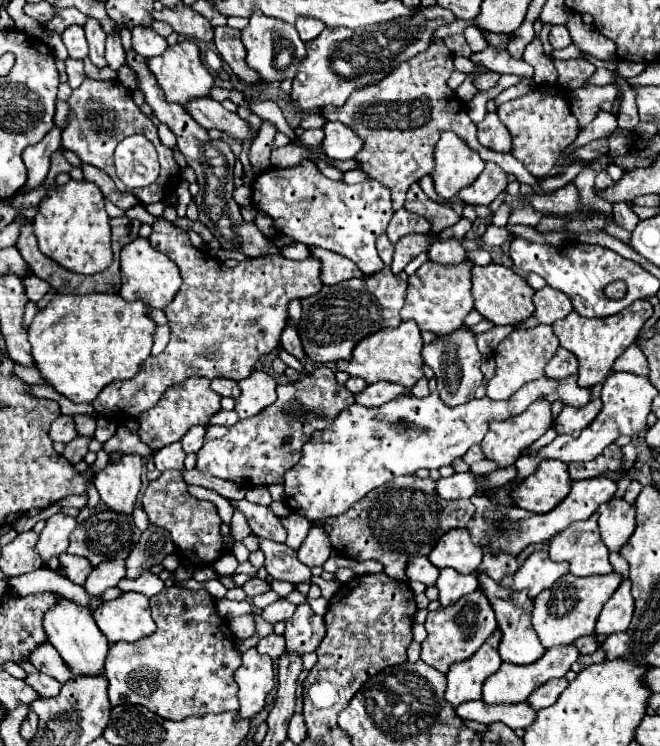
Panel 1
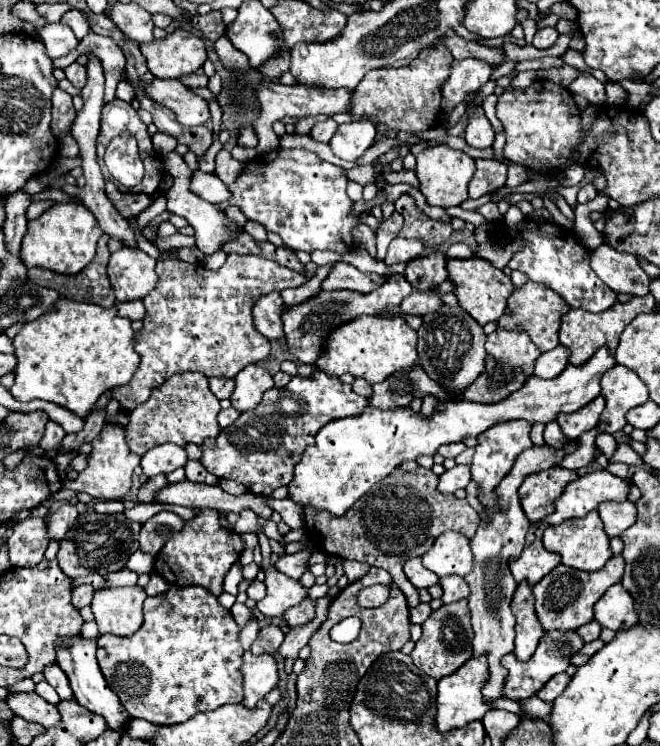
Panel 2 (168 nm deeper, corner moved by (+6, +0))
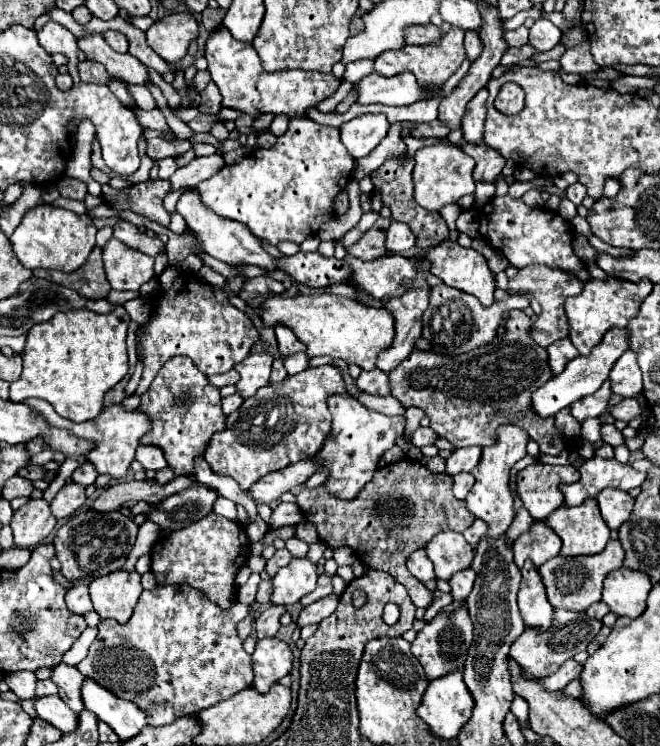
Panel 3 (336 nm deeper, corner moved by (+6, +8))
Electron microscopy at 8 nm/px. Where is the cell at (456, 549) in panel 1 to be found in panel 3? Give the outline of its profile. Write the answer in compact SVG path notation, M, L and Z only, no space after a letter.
M445 530L433 536L425 550L429 560L435 564L435 576L441 580L449 580L455 572L469 568L473 560L473 548L463 538L463 534L453 530Z

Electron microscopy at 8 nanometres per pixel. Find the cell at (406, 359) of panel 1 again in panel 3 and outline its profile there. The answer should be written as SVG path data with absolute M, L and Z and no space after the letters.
M319 294L319 296L271 296L263 304L263 324L275 326L285 324L293 332L297 332L297 338L307 346L307 356L329 356L337 360L345 360L347 364L357 364L363 370L373 370L377 356L393 344L393 332L395 332L395 320L393 314L387 312L387 308L369 308L361 302L343 298L343 296L331 296L331 294Z

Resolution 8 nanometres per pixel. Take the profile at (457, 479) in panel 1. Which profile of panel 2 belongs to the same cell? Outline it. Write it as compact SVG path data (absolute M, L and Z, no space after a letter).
M457 464L455 468L451 470L445 470L443 476L439 476L439 490L443 494L451 494L459 488L465 488L471 480L471 472L469 472L469 466L467 464Z

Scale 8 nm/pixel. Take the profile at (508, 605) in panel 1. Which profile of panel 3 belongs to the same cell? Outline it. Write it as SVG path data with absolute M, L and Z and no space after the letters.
M531 560L525 562L521 568L521 588L519 588L519 610L523 616L523 622L527 628L545 630L551 624L551 604L545 596L545 586L541 582L541 576Z

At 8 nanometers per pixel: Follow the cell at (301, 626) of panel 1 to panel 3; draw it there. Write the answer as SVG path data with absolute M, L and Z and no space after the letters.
M321 574L319 580L317 580L317 588L315 588L313 592L309 592L307 596L303 596L303 598L299 600L299 604L305 608L305 606L317 602L317 600L323 598L323 596L329 596L331 592L333 592L333 588L331 588L331 578L329 578L327 574Z

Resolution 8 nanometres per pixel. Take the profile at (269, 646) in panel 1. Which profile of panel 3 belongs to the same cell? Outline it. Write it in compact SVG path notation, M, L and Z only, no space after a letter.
M269 606L265 612L261 612L255 620L255 636L259 640L263 638L275 638L275 634L279 632L281 624L279 618L285 612L285 606Z

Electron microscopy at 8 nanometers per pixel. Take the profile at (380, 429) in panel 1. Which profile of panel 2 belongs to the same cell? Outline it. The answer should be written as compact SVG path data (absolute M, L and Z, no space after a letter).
M599 348L583 366L567 366L557 378L543 380L531 376L531 380L513 396L499 404L473 404L473 402L449 402L443 412L435 412L431 418L411 412L409 408L397 408L385 412L379 408L365 408L361 416L339 418L315 436L315 446L307 448L295 466L295 478L287 486L291 500L303 506L315 506L335 516L343 516L373 484L381 482L387 474L397 470L405 460L415 460L421 454L435 456L443 444L461 442L467 436L479 436L487 428L507 420L527 420L529 424L553 422L561 412L571 414L589 404L601 394L601 376L617 364L609 348Z

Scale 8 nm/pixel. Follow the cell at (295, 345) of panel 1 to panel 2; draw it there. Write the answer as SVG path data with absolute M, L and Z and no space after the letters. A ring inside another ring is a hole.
M273 291L261 296L252 309L254 324L269 340L285 339L281 320L283 300L279 292ZM275 298L275 302L271 302Z

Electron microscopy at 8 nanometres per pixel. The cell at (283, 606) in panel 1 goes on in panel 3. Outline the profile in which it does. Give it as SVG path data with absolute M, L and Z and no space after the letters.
M293 558L291 564L277 570L271 582L273 582L271 604L281 606L297 604L305 594L313 592L317 584L315 564L311 564L307 558Z

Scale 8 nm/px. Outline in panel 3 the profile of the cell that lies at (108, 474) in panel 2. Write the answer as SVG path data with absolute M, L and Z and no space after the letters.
M25 400L23 404L29 404L31 408L37 408L37 412L43 412L45 420L51 422L55 428L65 428L65 430L73 432L75 436L93 442L95 448L91 448L87 452L87 460L95 466L97 474L109 474L111 478L123 478L127 474L131 462L135 460L135 452L139 448L139 440L149 430L149 418L143 412L139 412L139 410L127 412L119 404L103 408L103 412L97 418L81 422L81 424L57 416L57 412L53 412L53 406L49 402L45 402L45 400Z

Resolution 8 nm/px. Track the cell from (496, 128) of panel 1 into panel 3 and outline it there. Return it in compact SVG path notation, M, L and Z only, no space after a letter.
M481 88L467 104L467 112L463 116L461 128L463 128L463 140L465 142L481 142L483 140L483 128L485 128L485 102L489 92Z

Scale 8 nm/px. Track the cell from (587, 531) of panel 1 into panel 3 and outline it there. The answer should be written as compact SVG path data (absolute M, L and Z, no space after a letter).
M593 498L585 500L581 506L575 506L575 508L559 506L559 508L545 520L545 524L561 538L561 542L563 542L561 556L599 554L599 552L603 552L605 544L609 542L609 526L607 526L605 520L601 518L601 512L599 512L597 502L595 502Z

